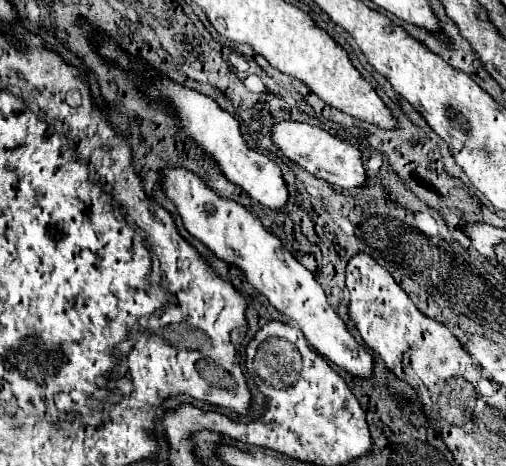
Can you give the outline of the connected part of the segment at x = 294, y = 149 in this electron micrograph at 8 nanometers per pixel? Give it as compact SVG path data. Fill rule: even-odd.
M294 120L276 122L270 132L272 132L272 142L284 152L284 156L288 156L292 162L296 162L300 168L304 168L312 176L342 188L354 188L364 184L366 174L362 166L362 152L352 144L334 138L332 134L328 134L318 126L310 126Z

